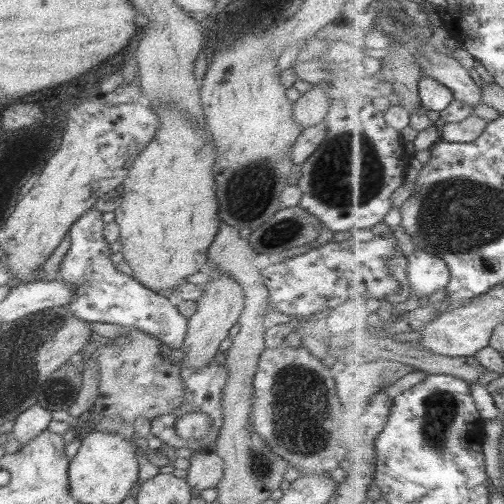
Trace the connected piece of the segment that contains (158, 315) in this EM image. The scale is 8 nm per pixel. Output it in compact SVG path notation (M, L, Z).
M94 207L86 211L69 228L69 247L59 264L57 276L76 286L74 298L66 306L73 318L85 322L117 324L124 328L137 329L155 337L165 346L171 346L170 354L179 361L184 357L180 351L186 334L186 319L176 309L175 301L144 287L131 275L117 271L111 263L110 246L103 238L102 213Z

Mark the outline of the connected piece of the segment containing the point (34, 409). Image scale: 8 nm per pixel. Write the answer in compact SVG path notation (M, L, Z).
M35 402L15 418L11 436L13 436L15 440L19 442L19 446L21 446L28 442L28 440L33 440L35 435L45 430L50 420L50 411L41 408Z

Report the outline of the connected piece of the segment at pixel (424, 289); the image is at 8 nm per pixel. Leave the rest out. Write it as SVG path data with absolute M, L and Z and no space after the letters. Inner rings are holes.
M419 248L413 251L413 254L408 256L408 277L411 288L410 297L420 300L447 288L450 283L452 272L447 266L447 262L443 262L441 258L421 252Z

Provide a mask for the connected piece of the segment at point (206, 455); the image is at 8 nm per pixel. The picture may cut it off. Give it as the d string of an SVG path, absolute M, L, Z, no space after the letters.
M208 447L206 450L187 451L184 453L189 460L187 475L184 478L191 489L193 497L199 497L201 490L213 488L223 473L221 457Z

